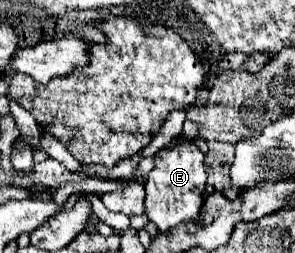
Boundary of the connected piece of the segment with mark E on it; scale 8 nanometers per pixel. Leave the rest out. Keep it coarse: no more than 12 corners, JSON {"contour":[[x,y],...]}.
{"contour":[[160,150],[146,176],[146,216],[162,234],[200,222],[204,154]]}

